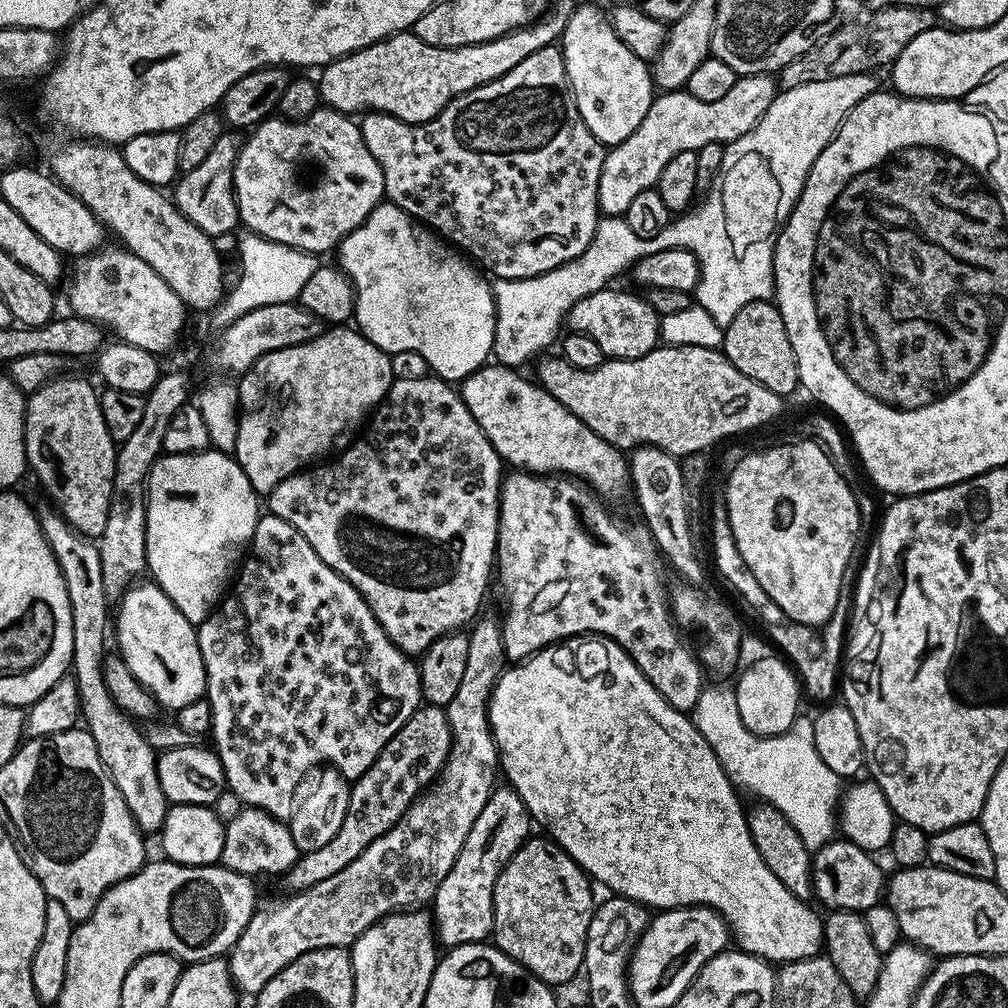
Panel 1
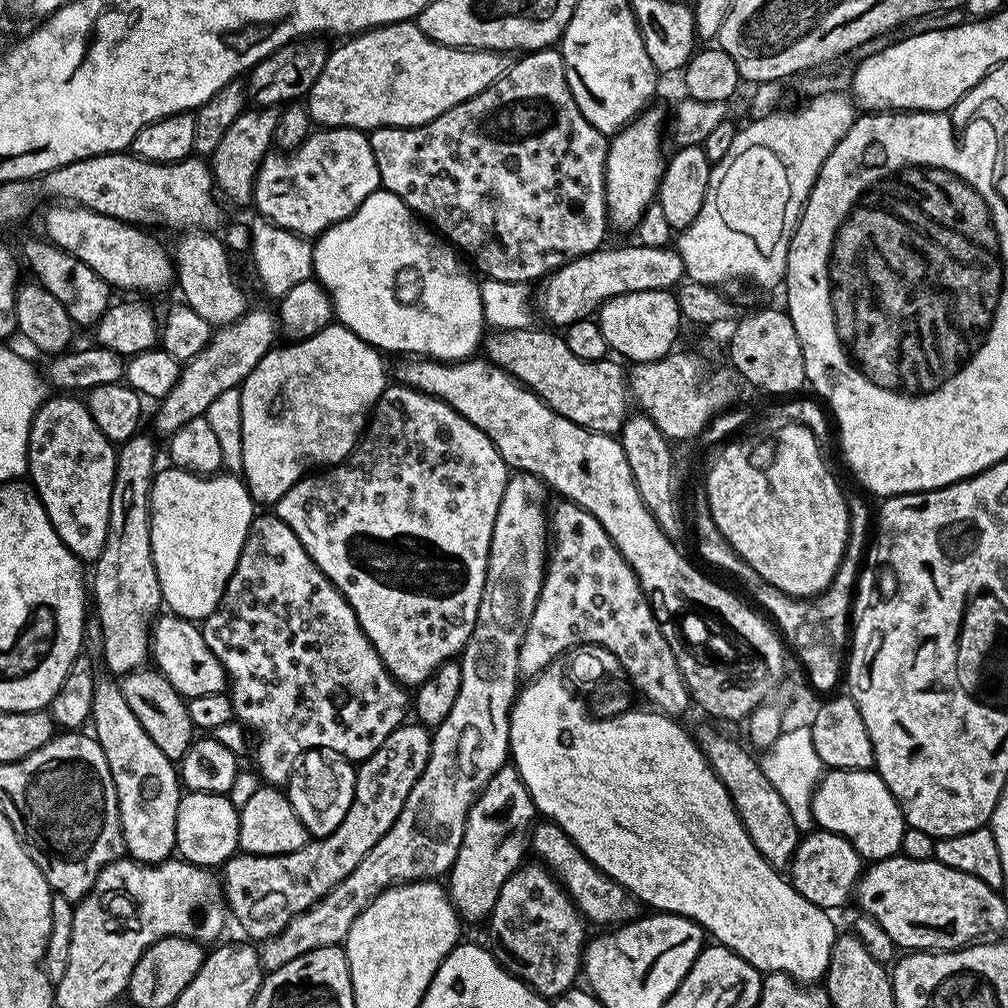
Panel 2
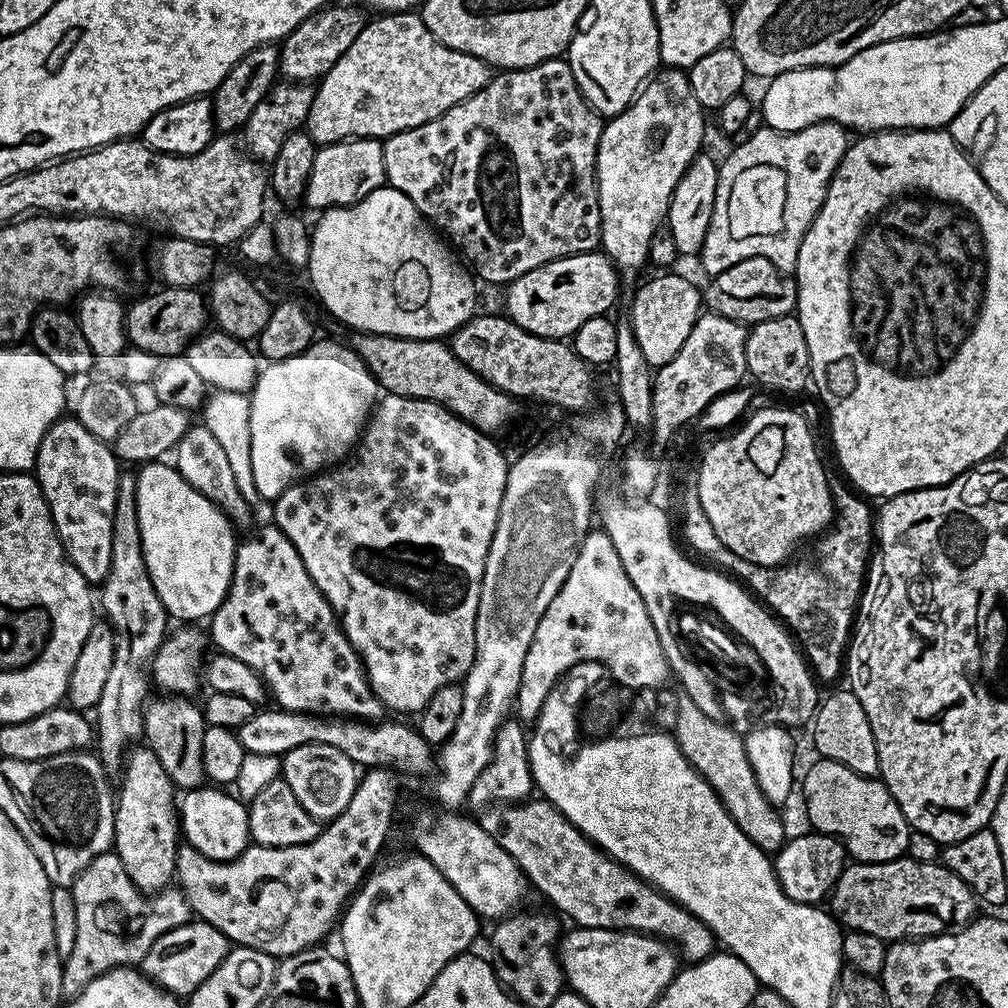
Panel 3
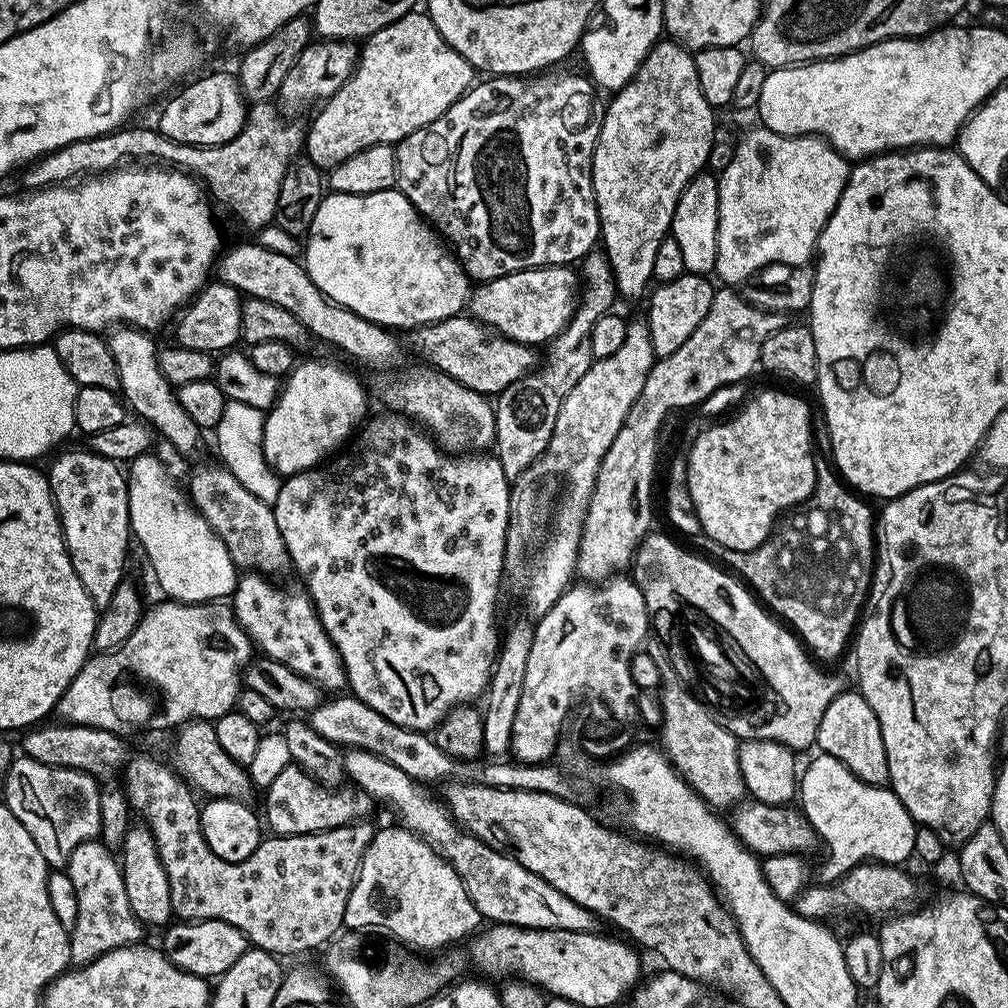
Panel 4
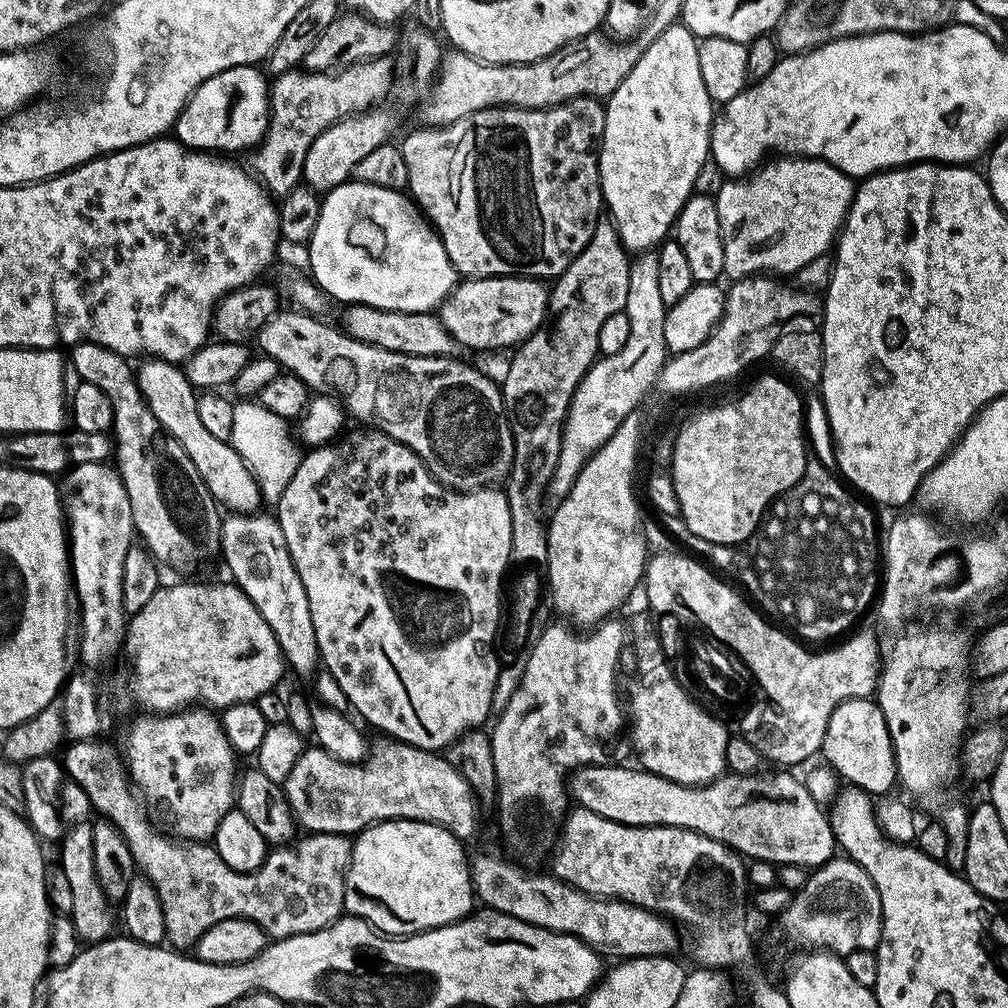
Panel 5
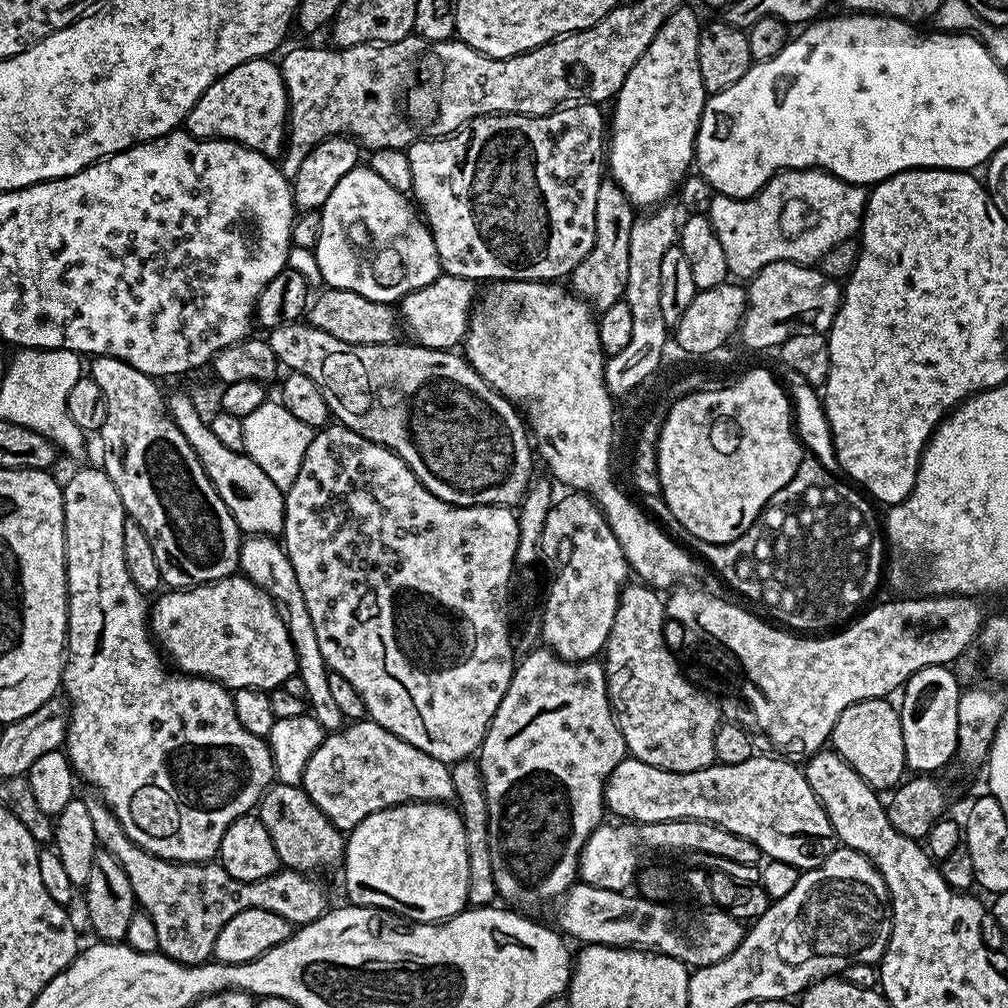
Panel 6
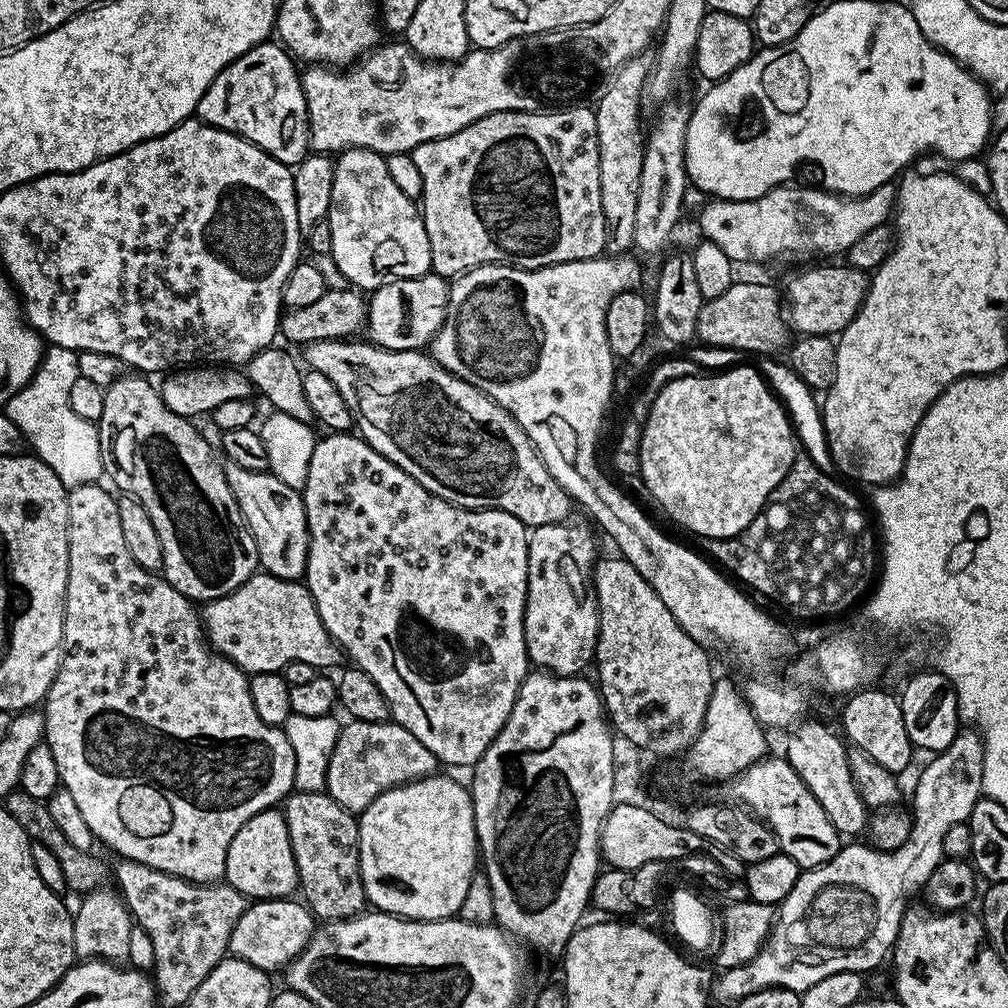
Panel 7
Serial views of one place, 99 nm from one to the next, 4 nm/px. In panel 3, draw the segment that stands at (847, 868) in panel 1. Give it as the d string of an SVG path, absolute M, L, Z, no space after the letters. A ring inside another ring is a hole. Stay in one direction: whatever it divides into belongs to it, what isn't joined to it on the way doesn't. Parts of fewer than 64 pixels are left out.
M808 830L805 836L785 839L780 851L775 853L774 867L786 898L799 904L819 905L829 899L832 887L846 867L846 849L841 839L817 830Z

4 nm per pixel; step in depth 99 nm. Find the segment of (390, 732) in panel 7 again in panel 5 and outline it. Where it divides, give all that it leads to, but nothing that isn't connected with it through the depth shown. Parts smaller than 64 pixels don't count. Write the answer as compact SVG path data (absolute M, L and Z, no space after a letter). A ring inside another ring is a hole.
M380 738L377 744L373 743L359 764L342 762L319 746L305 747L304 753L294 762L294 770L290 770L288 777L282 781L282 787L297 825L308 834L325 832L348 836L359 834L381 820L417 820L440 824L462 842L468 842L476 832L476 819L481 811L476 795L462 774L450 766L447 755L401 744L399 740L391 738Z

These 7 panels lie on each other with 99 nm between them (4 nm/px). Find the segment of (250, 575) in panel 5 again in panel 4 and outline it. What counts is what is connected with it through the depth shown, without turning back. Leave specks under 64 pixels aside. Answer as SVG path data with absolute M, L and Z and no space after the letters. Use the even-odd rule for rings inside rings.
M219 463L204 464L201 468L196 468L192 472L192 477L188 480L187 495L190 497L197 512L206 518L206 522L222 538L230 558L235 562L237 569L247 570L248 572L259 572L261 576L276 578L279 572L289 571L290 561L286 542L282 538L282 530L278 530L278 522L272 513L272 505L262 502L262 498L254 498L230 470L221 466Z

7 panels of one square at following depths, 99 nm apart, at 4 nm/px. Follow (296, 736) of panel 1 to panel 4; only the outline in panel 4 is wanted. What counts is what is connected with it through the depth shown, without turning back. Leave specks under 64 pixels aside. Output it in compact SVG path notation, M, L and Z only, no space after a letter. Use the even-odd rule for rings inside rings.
M248 572L236 581L236 590L230 597L230 607L236 613L236 621L244 628L244 633L257 649L260 648L269 660L282 662L299 676L304 676L311 684L317 684L325 693L336 694L348 683L344 663L326 634L316 612L316 605L307 591L287 592L279 588L267 576L259 572Z

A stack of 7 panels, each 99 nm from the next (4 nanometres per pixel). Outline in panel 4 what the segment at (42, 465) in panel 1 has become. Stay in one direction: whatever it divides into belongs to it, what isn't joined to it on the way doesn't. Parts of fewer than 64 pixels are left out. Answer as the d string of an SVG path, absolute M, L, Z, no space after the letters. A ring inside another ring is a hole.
M90 450L83 451L62 453L49 468L46 468L46 475L48 485L52 488L52 499L56 502L56 511L60 513L60 526L64 529L64 544L68 547L68 557L72 559L72 565L82 582L82 586L86 590L86 594L90 597L92 603L96 605L97 609L102 609L108 607L110 598L114 598L114 590L118 590L120 581L125 579L126 576L126 572L124 572L124 559L128 556L128 540L130 544L130 533L132 530L130 514L128 513L128 477L125 469L117 461L110 458L102 458Z

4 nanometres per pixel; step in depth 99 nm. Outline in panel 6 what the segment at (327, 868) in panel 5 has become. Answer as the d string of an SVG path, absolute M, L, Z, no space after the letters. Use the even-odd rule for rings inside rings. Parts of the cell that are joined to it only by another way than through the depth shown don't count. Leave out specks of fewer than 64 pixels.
M89 799L88 809L99 847L112 854L125 870L137 905L158 930L160 952L174 962L203 964L211 961L214 942L218 942L222 926L226 926L234 914L242 914L242 910L267 906L274 914L282 914L282 918L299 926L314 922L330 907L328 896L315 875L278 870L261 880L242 882L234 879L218 862L180 864L177 860L163 860L135 844L103 800Z

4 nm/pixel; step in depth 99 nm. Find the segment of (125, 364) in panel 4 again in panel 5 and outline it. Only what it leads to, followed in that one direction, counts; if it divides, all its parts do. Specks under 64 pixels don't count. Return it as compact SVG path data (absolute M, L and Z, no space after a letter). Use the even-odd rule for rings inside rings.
M155 358L145 359L141 364L144 365L135 369L136 384L140 387L146 406L152 411L154 418L158 418L160 425L180 443L182 450L190 454L194 470L202 474L202 482L206 482L216 503L232 514L259 513L262 497L254 474L232 449L229 441L214 438L214 434L210 434L210 430L202 426L202 421L198 418L198 392L186 378L183 367Z

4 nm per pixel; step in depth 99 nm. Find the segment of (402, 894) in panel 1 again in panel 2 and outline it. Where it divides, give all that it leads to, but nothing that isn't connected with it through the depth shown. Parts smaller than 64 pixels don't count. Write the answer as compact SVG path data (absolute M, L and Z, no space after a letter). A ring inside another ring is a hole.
M516 474L509 479L502 494L502 502L498 506L498 518L494 518L494 534L490 538L488 569L482 590L482 602L478 602L478 618L474 622L474 630L464 651L458 657L462 670L462 686L458 690L458 698L454 698L454 707L451 708L450 714L446 714L446 722L439 724L432 732L432 749L426 762L426 770L422 770L422 774L414 782L394 826L390 826L390 830L382 834L370 854L366 854L366 858L362 858L362 862L358 862L358 866L354 866L354 870L346 874L346 878L342 878L342 882L338 882L338 886L327 892L314 907L295 916L277 936L272 936L259 945L260 963L268 972L286 966L286 962L294 962L294 958L310 950L325 948L331 944L343 945L350 926L354 926L354 918L358 918L358 914L366 910L372 899L392 885L409 884L412 880L436 880L452 871L452 864L462 846L470 806L480 795L486 782L494 778L497 770L505 767L510 756L510 714L518 685L522 680L518 670L518 650L522 646L526 626L534 614L538 594L544 585L544 574L550 555L550 516L546 508L544 512L544 499L547 496L550 496L549 489L538 476Z

